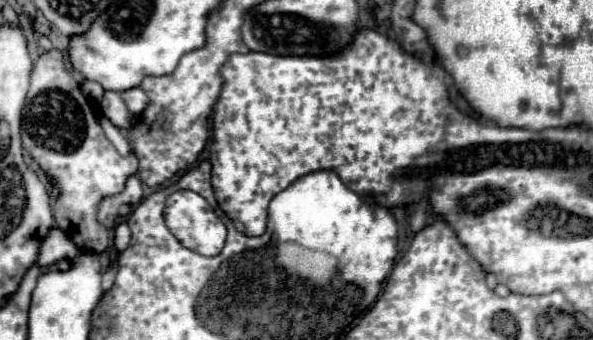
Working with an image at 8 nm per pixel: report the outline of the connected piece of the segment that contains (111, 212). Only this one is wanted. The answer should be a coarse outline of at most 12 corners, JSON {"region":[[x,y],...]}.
{"region":[[122,193],[105,197],[99,219],[107,229],[115,225],[119,206],[125,203]]}

